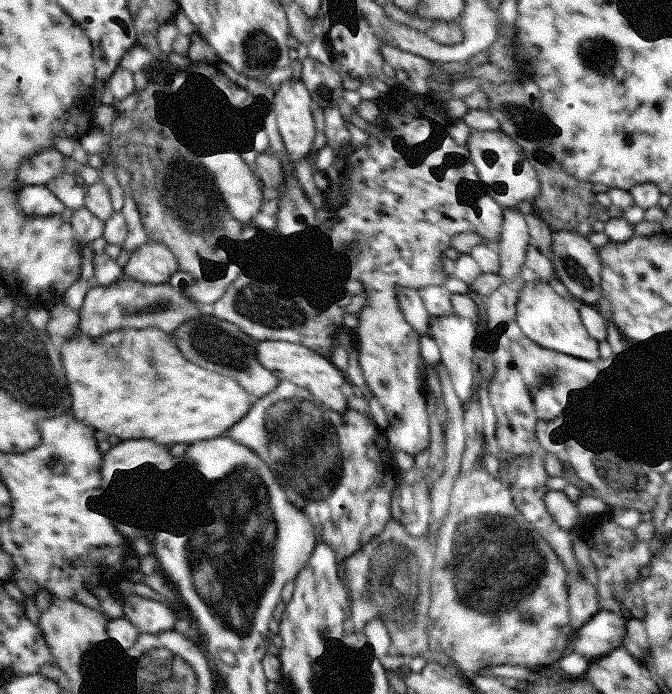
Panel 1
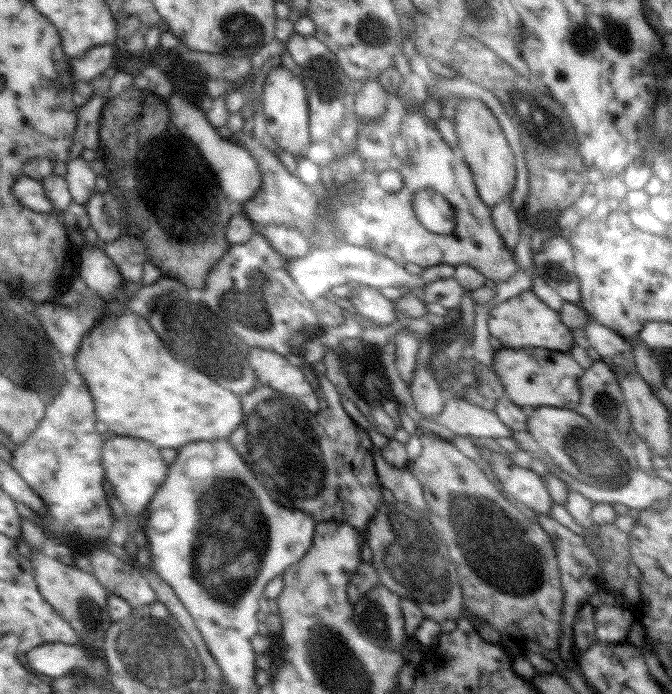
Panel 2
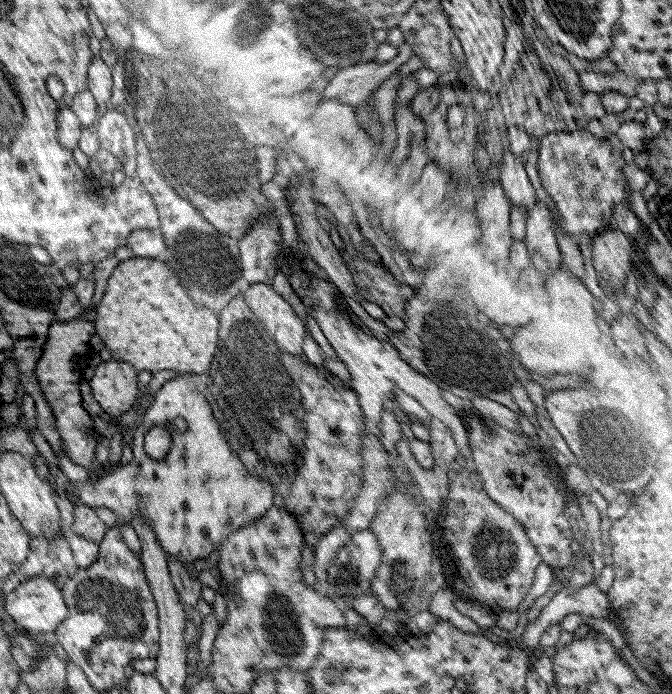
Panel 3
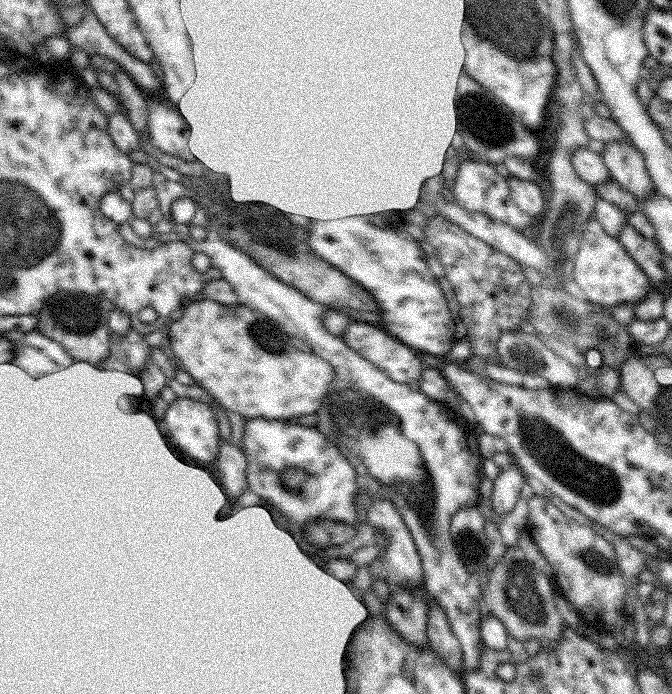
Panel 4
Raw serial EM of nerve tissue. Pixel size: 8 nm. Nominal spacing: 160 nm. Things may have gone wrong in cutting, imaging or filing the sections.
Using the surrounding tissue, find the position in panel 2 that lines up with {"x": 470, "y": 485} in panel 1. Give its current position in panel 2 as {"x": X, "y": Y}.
{"x": 443, "y": 458}

